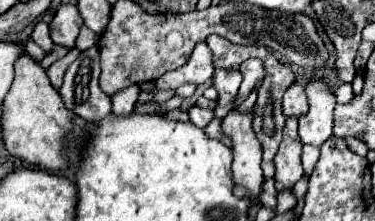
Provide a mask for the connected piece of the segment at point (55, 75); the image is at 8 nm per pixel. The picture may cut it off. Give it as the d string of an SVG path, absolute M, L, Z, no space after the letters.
M70 49L62 59L58 59L56 63L52 63L48 69L46 69L46 75L48 75L48 79L50 79L50 83L52 83L52 87L54 89L60 89L60 85L62 85L62 77L64 77L64 71L68 69L68 65L78 57L78 49Z

